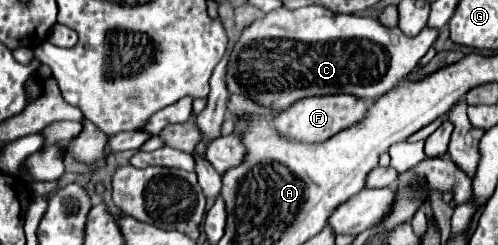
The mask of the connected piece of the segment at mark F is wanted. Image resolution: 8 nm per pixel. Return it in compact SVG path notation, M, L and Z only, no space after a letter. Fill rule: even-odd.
M348 94L310 96L310 98L304 98L304 100L296 100L296 104L282 110L272 120L272 124L274 124L274 128L278 130L280 136L288 136L288 138L298 140L298 142L314 144L314 142L330 140L332 136L336 136L336 132L342 132L344 128L350 128L352 124L358 124L360 120L364 120L368 108L370 108L370 102L360 100L356 96L348 96Z

